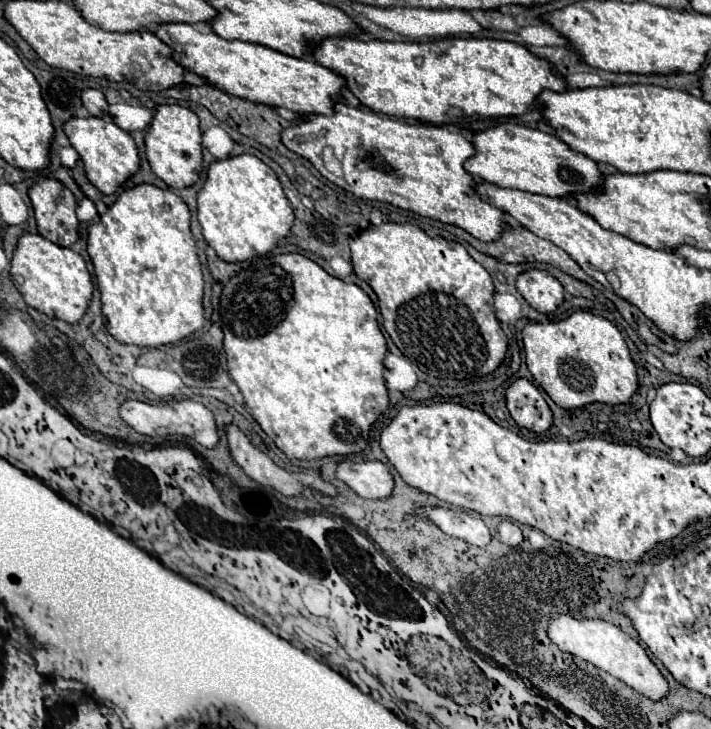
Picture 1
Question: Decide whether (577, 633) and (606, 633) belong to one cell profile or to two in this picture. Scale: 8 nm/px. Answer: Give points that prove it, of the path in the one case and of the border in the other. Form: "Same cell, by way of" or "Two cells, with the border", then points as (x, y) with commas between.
Same cell, by way of (591, 636)

